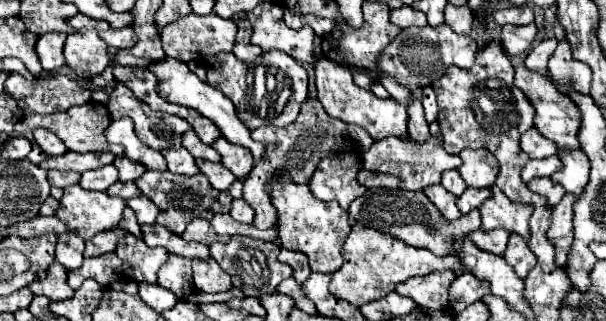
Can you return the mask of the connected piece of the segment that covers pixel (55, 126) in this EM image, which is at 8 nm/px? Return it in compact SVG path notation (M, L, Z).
M88 102L84 106L72 106L72 110L54 112L54 114L46 114L46 116L26 116L18 126L20 126L20 130L36 130L40 126L46 130L52 130L72 152L112 152L116 156L124 154L122 146L108 144L108 140L106 140L104 132L110 126L110 114L98 102Z

